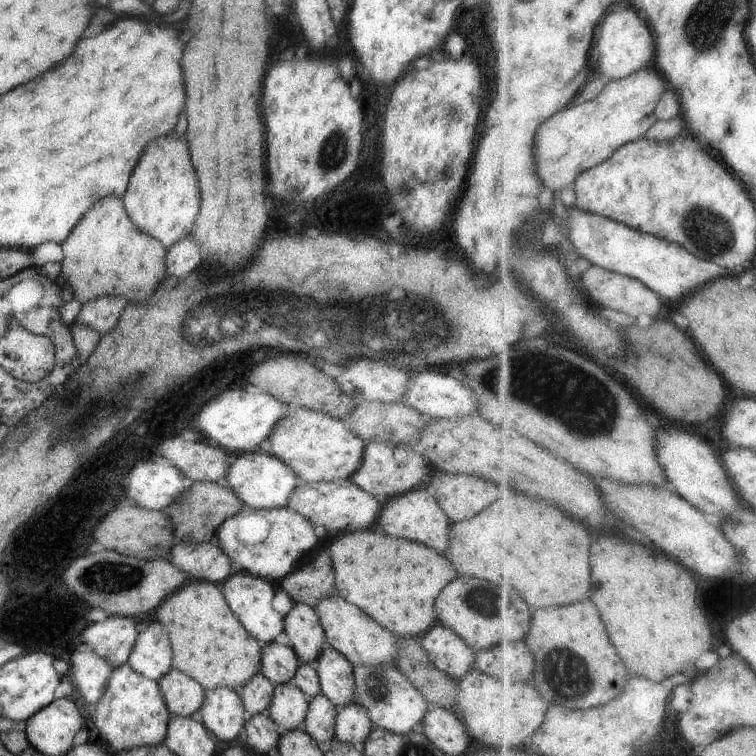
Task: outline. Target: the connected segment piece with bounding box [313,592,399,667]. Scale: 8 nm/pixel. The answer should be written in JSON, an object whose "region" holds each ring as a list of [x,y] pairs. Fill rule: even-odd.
{"region":[[[336,592],[336,594],[332,594],[332,596],[328,596],[328,598],[320,598],[320,602],[316,602],[316,606],[314,606],[313,609],[316,611],[316,614],[318,614],[320,624],[322,625],[322,630],[324,630],[324,634],[326,634],[326,642],[330,644],[331,648],[334,648],[334,650],[337,650],[340,652],[340,654],[343,654],[353,667],[362,666],[362,664],[368,664],[368,666],[378,666],[378,664],[395,664],[396,666],[399,666],[399,663],[395,662],[396,656],[398,656],[398,650],[396,650],[395,645],[396,635],[393,632],[390,632],[390,630],[387,628],[380,626],[380,623],[372,620],[368,614],[364,616],[364,612],[362,612],[362,610],[358,610],[356,606],[352,606],[350,602],[346,602],[346,600],[344,600],[344,598],[342,598],[338,592]]]}

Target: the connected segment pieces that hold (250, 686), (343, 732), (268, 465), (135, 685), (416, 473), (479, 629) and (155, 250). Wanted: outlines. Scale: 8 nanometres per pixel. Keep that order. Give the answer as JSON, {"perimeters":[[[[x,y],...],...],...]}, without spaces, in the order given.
{"perimeters":[[[[261,671],[252,676],[246,685],[237,690],[243,708],[248,716],[255,716],[267,711],[270,707],[275,685]]],[[[356,703],[338,708],[335,721],[335,739],[362,749],[373,732],[374,724],[367,711]]],[[[256,450],[244,452],[228,466],[224,484],[228,490],[232,490],[232,494],[236,494],[240,498],[240,502],[244,502],[245,507],[270,510],[286,507],[292,492],[298,486],[302,486],[303,482],[300,482],[296,478],[296,472],[290,466],[286,466],[284,462],[280,462],[279,458]]],[[[128,663],[112,670],[104,695],[94,710],[94,724],[98,732],[120,753],[163,744],[171,718],[157,681],[138,674]]],[[[366,442],[366,450],[360,462],[360,470],[356,470],[352,480],[354,484],[380,498],[392,499],[410,490],[416,490],[425,485],[431,476],[436,473],[422,458],[422,455],[412,445],[391,445],[384,442]]],[[[458,575],[436,598],[436,623],[453,630],[476,653],[501,642],[522,642],[532,630],[532,608],[512,586],[496,586],[479,578]]],[[[108,198],[92,206],[61,243],[64,258],[61,272],[66,280],[67,299],[84,302],[102,296],[120,296],[129,304],[144,304],[166,278],[167,250],[149,234],[138,230],[120,198]]]]}

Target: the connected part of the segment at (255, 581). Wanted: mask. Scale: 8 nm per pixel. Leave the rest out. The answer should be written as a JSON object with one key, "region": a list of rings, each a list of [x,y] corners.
{"region":[[[237,573],[228,576],[223,584],[222,594],[230,604],[232,612],[238,616],[238,620],[258,642],[264,645],[270,644],[284,632],[284,617],[272,606],[272,600],[277,591],[270,581],[256,575]]]}

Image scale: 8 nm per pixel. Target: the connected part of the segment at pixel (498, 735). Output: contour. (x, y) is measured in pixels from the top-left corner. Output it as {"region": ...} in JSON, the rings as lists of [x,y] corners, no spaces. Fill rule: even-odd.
{"region":[[[472,668],[460,681],[456,703],[452,710],[461,720],[467,734],[492,748],[520,748],[546,720],[550,704],[534,684],[503,683]]]}

